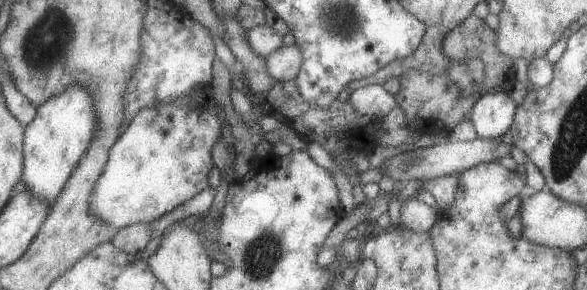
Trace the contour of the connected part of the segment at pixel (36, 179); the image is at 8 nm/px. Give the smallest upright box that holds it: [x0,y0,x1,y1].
[25,83,100,206]

